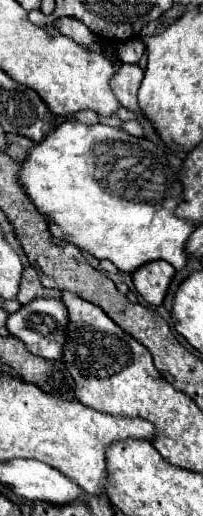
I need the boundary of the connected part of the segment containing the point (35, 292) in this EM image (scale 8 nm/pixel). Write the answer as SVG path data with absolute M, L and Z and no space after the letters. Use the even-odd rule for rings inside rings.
M28 266L24 270L24 274L22 274L20 292L18 292L16 300L20 304L28 304L28 302L32 302L38 296L42 296L42 298L60 298L62 292L60 290L48 290L48 288L44 288L42 282L40 282L40 278L38 278L38 272L32 266Z

